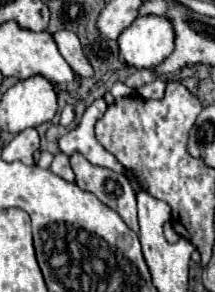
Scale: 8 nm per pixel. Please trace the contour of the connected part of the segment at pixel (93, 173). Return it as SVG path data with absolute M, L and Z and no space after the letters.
M74 153L70 157L70 165L80 189L94 193L104 205L116 211L132 231L140 231L136 219L136 195L130 187L130 181L122 173L96 167L88 163L80 153Z

